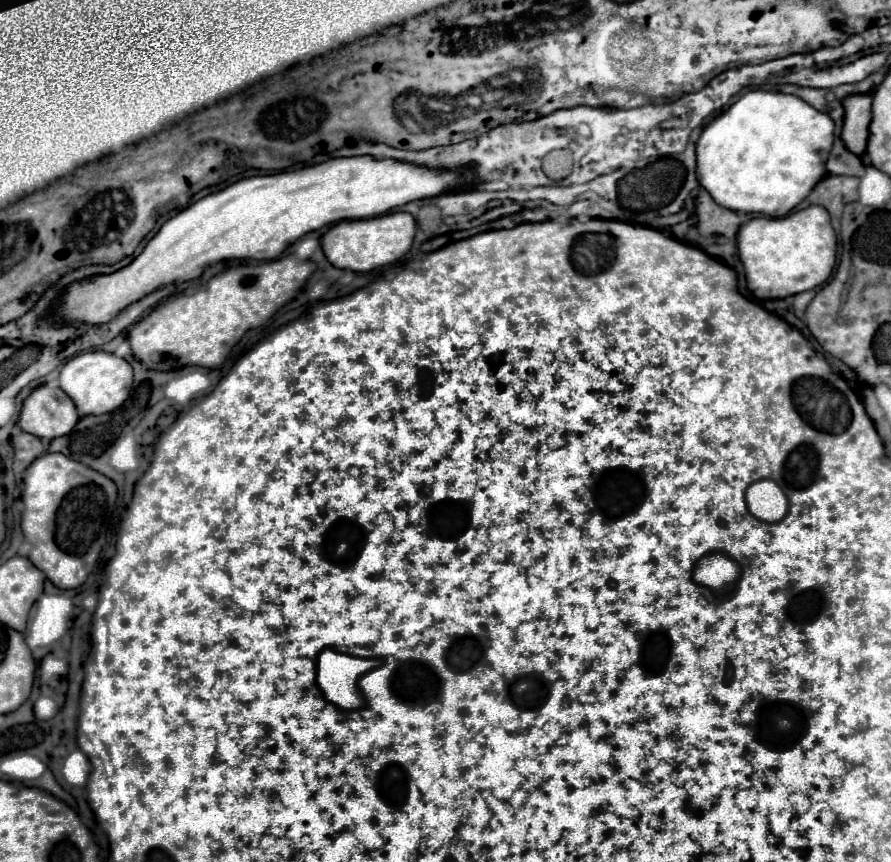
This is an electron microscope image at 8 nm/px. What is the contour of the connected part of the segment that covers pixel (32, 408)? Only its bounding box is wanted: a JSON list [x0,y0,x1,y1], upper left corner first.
[18,387,78,439]

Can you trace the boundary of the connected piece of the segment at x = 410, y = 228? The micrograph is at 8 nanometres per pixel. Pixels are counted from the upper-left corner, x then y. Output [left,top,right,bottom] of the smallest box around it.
[322,213,416,273]

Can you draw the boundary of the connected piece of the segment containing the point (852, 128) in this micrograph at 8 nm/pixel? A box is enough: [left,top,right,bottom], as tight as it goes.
[842,95,872,155]

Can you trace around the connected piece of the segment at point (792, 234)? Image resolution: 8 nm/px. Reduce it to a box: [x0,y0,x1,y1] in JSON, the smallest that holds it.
[738,205,836,299]

